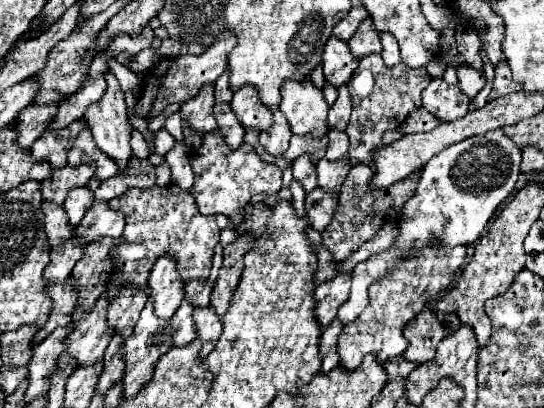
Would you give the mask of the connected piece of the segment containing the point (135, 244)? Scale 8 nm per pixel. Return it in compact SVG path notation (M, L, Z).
M175 183L151 189L133 187L127 189L121 197L111 199L109 205L115 211L121 211L127 221L123 243L111 247L113 273L107 275L105 283L109 301L119 295L121 287L127 285L127 281L131 281L131 285L147 285L153 263L163 255L171 255L183 283L189 283L193 279L203 283L209 277L213 247L219 241L219 227L211 215L201 215L197 211L195 199L189 191L179 189Z

